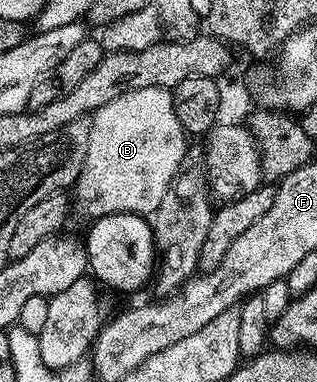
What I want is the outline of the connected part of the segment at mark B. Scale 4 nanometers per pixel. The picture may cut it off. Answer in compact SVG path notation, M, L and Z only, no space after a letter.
M156 86L128 90L120 94L120 98L112 98L112 102L100 106L89 117L89 121L88 154L78 180L72 186L73 211L90 216L91 221L121 212L153 214L160 202L164 202L164 194L168 194L168 186L178 177L184 164L182 159L186 156L188 133L180 126L180 118L176 118L173 91Z

